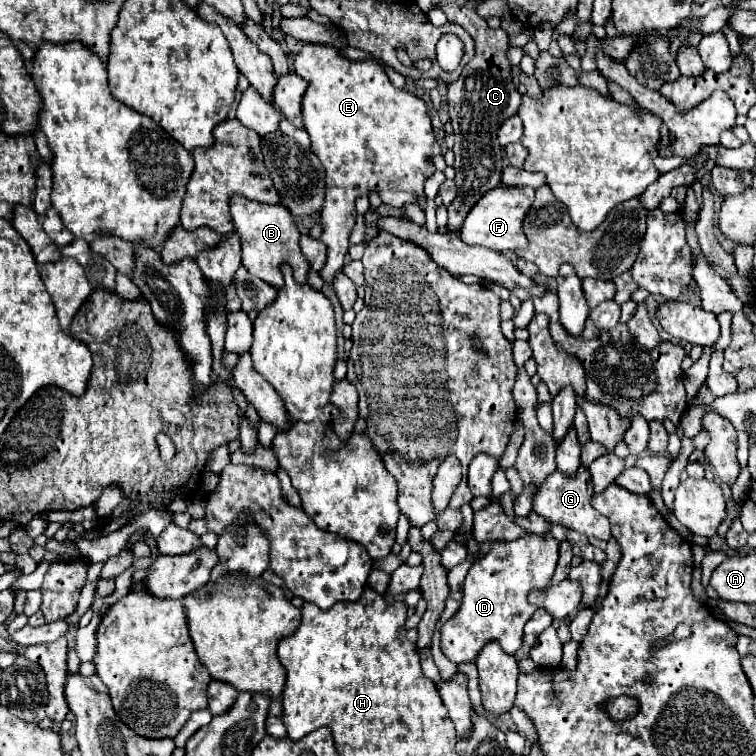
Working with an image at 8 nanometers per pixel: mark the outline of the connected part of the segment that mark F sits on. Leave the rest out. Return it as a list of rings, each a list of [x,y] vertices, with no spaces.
[[[499,186],[487,192],[467,214],[463,226],[459,228],[459,238],[465,244],[485,246],[495,252],[513,252],[519,248],[527,248],[527,238],[523,234],[523,218],[533,204],[535,190],[533,188],[507,188]]]

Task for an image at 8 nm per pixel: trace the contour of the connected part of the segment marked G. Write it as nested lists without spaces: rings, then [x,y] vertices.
[[[581,466],[579,472],[573,478],[567,478],[561,472],[553,472],[547,478],[547,482],[537,488],[533,510],[539,516],[543,516],[549,522],[549,526],[561,524],[567,530],[575,530],[575,532],[585,534],[585,536],[595,536],[595,538],[601,538],[601,540],[609,540],[611,538],[609,520],[591,506],[591,496],[593,496],[591,476],[589,476],[585,466]]]

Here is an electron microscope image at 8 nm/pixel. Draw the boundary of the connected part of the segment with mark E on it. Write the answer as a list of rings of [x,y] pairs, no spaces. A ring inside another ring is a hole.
[[[307,44],[295,56],[295,72],[309,82],[307,92],[303,96],[303,128],[311,136],[311,148],[319,156],[323,172],[325,172],[325,202],[321,210],[323,236],[321,240],[327,244],[327,264],[321,270],[323,282],[331,284],[335,274],[343,268],[343,262],[349,248],[349,232],[355,224],[355,200],[363,194],[375,190],[381,196],[381,202],[393,208],[403,210],[405,204],[417,202],[425,198],[423,184],[429,176],[433,176],[435,166],[429,162],[431,156],[441,154],[441,146],[435,140],[429,108],[427,104],[411,92],[397,90],[383,70],[383,66],[375,60],[351,62],[339,56],[337,48]]]

